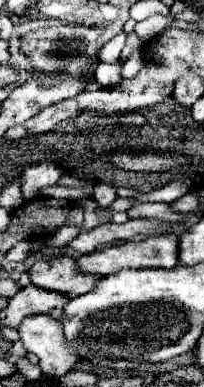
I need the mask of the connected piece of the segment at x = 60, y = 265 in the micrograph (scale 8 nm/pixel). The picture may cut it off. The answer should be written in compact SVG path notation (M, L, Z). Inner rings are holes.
M73 256L37 260L29 268L29 278L31 284L35 284L37 288L61 292L67 298L75 298L93 290L95 282L101 280L101 276L81 274Z

